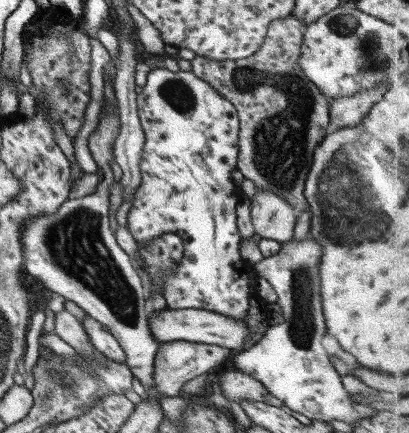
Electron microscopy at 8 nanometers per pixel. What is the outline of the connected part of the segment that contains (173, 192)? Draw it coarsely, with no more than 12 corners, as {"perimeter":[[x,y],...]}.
{"perimeter":[[150,70],[125,227],[177,234],[168,309],[245,322],[239,118],[192,72]]}

